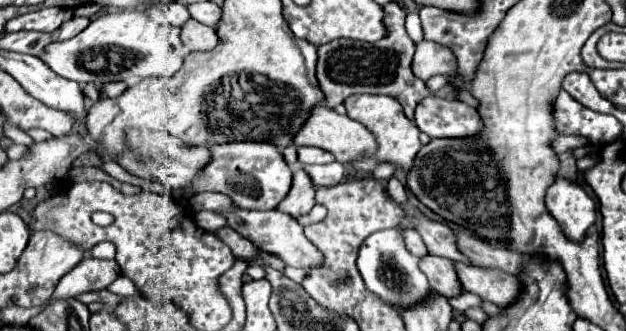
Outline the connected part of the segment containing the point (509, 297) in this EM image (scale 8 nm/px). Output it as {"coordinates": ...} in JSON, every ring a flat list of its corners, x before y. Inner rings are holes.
{"coordinates":[[454,263,454,271,458,271,458,279,462,279,462,287,466,287,466,291,492,301,498,307,506,307,520,293,518,279,504,271,468,263]]}

